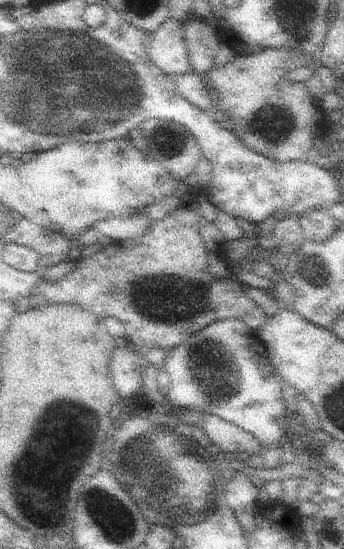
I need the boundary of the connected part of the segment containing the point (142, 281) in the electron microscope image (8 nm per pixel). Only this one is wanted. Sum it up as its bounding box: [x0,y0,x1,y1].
[29,203,268,360]

